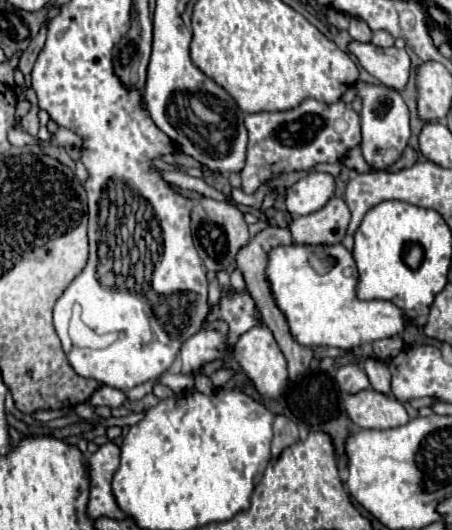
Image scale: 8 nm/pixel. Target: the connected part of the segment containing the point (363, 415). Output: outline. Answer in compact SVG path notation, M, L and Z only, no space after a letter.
M374 389L346 397L346 411L352 423L362 429L390 429L408 423L404 405Z

